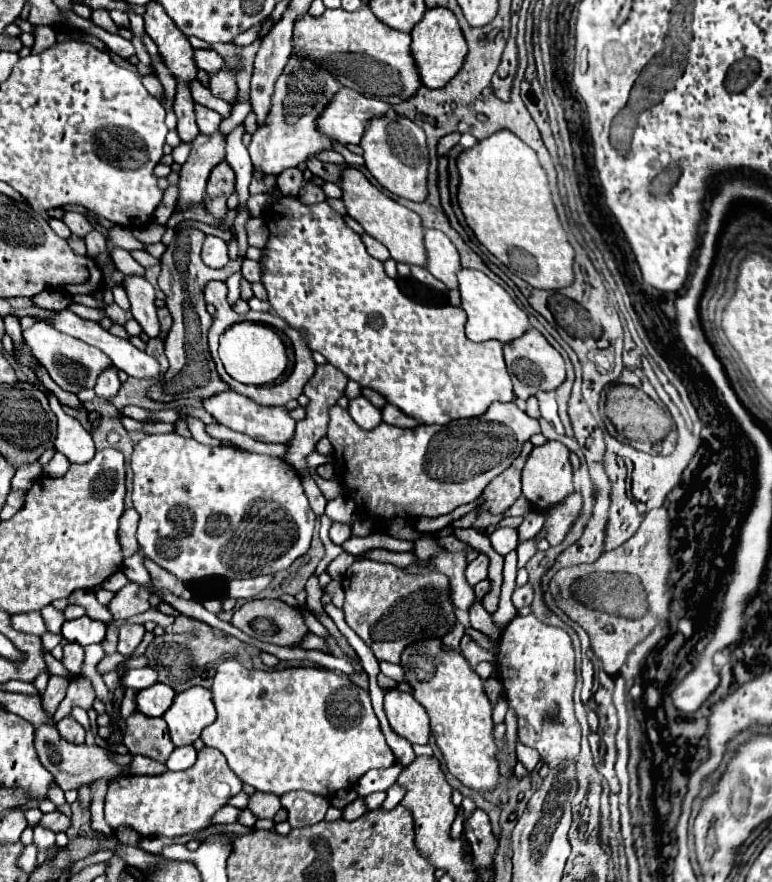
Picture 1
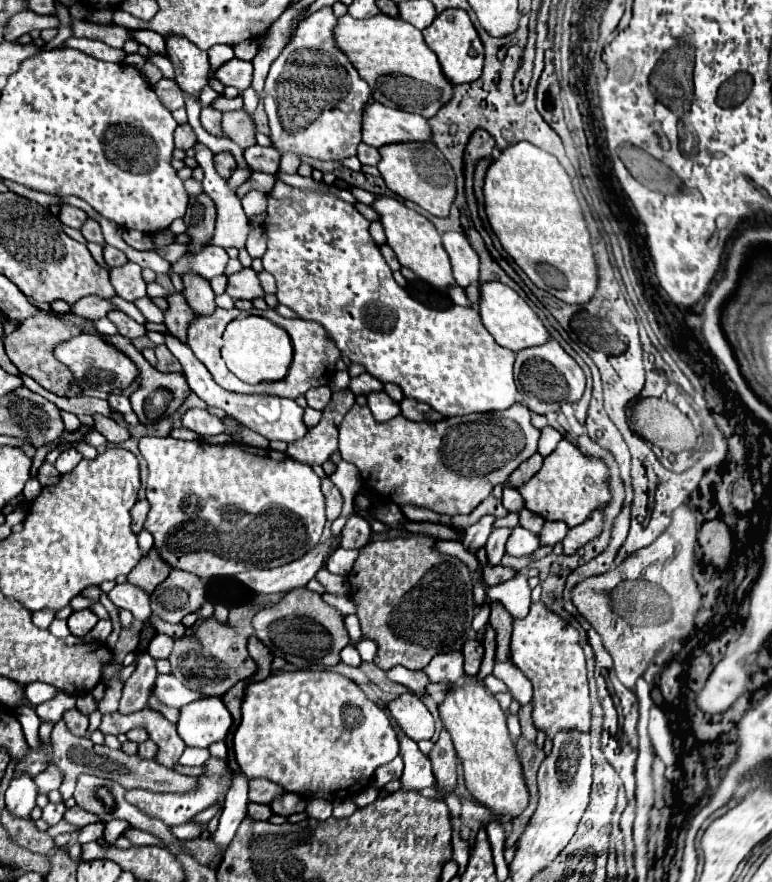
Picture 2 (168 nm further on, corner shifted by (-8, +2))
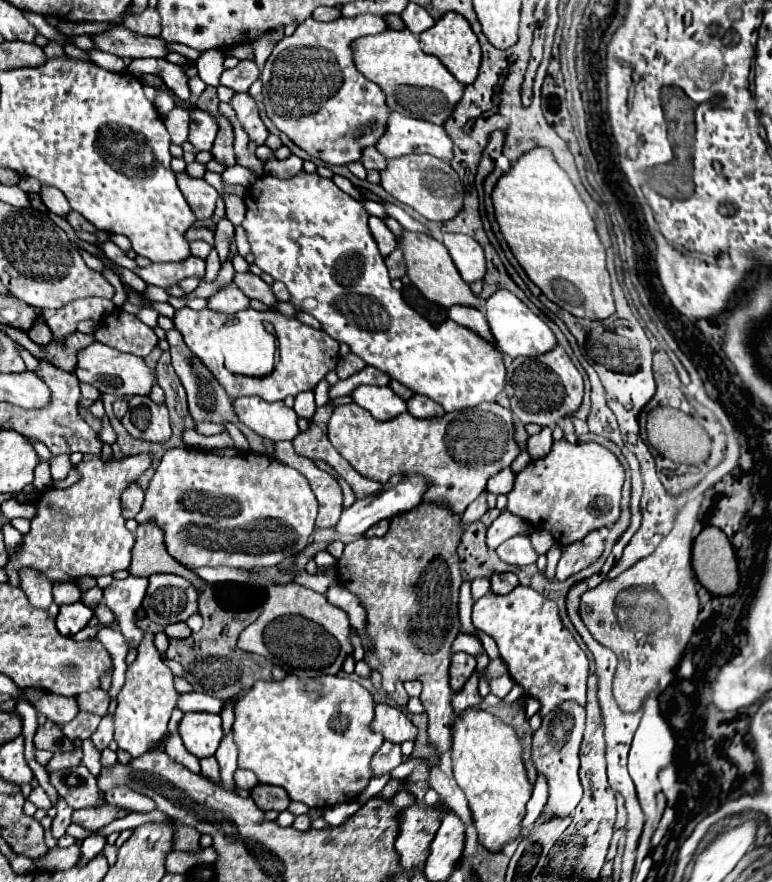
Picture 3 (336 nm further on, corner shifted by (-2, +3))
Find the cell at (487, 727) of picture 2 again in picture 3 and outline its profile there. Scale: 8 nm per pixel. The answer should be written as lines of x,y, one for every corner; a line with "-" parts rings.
476,707
464,711
452,725
452,773
468,799
482,847
498,853
522,835
520,823
526,815
532,785
526,777
520,741
510,725

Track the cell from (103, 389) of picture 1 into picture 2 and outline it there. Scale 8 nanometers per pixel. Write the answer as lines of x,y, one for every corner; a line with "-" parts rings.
108,394
108,404
112,406
112,410
122,412
128,424
138,424
138,418
136,418
136,414
132,412
130,400
128,400
126,396
122,396
122,394

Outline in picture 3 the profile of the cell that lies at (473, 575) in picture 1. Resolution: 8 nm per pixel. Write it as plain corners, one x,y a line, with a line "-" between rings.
502,511
500,517
488,527
488,547
496,549
500,543
504,543
506,539
514,537
514,535
524,535
528,531
526,521
522,521
522,517
516,517
508,511

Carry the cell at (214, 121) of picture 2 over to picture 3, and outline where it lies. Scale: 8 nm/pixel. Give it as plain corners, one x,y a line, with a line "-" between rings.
192,109
190,111
190,135
188,141
194,145
196,151
210,151
214,137
216,137
216,121
206,111

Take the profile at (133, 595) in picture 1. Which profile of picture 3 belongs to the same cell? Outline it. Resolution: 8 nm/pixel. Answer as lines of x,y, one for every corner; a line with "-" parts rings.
138,525
128,571
138,577
150,577
154,573
180,575
180,563
164,549
164,535
156,525

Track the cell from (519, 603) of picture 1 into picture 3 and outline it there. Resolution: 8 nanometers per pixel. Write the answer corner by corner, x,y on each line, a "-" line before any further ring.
522,585
508,595
486,593
474,601
472,625
496,641
510,677
524,687
526,695
540,701
542,715
554,711
558,703
568,699
574,699
580,705
586,703
588,657
562,625
554,601
542,597
532,587

